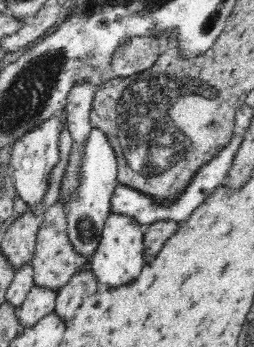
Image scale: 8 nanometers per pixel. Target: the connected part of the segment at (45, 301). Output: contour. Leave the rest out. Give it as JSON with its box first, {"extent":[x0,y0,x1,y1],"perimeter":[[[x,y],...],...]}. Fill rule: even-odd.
{"extent":[18,285,56,327],"perimeter":[[[35,285],[28,292],[26,301],[18,308],[18,320],[22,327],[32,327],[46,314],[54,312],[56,297],[56,290]]]}

